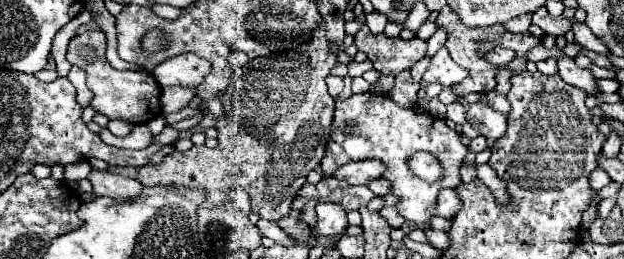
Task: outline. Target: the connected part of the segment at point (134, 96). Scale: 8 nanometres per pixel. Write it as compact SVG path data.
M90 30L84 34L76 34L68 44L66 58L70 64L74 64L86 72L88 86L94 92L92 106L96 110L100 110L104 116L108 116L110 120L142 124L142 122L148 122L148 112L150 112L150 120L160 114L160 102L158 102L160 86L154 80L154 76L148 76L148 72L114 70L106 60L106 36L102 30Z

